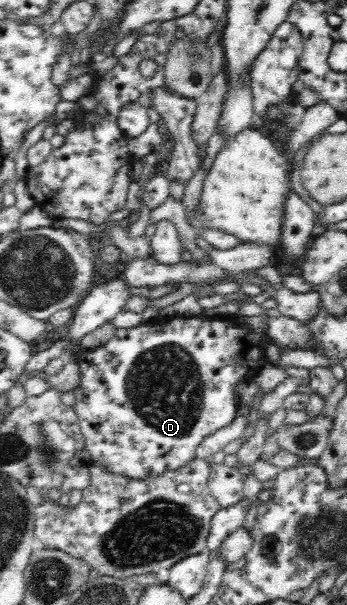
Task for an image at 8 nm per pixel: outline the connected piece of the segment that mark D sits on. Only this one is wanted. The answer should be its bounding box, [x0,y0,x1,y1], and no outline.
[73,316,272,478]

